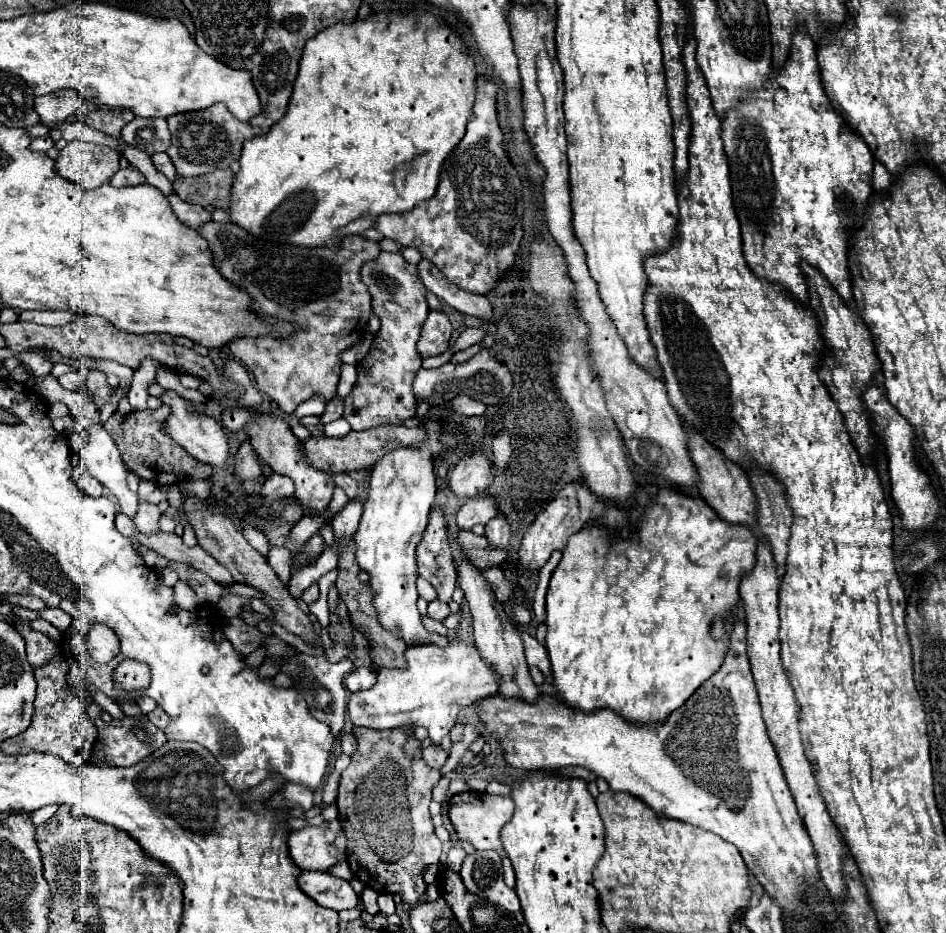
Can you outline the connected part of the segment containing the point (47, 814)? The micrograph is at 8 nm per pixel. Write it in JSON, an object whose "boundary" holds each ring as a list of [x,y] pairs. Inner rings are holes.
{"boundary":[[[56,804],[46,805],[37,809],[32,816],[32,822],[35,827],[38,827],[45,823],[49,818],[51,818],[55,812],[58,810],[59,806]]]}

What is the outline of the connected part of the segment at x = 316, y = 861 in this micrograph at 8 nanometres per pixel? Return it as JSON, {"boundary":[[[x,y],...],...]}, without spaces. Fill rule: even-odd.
{"boundary":[[[337,820],[321,826],[307,826],[289,834],[289,856],[301,870],[327,870],[345,858],[333,840],[341,832]]]}

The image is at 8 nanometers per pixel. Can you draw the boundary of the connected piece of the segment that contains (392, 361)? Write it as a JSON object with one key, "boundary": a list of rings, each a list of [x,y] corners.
{"boundary":[[[381,252],[373,262],[361,268],[361,278],[373,296],[373,312],[381,320],[381,328],[375,334],[369,354],[357,364],[357,384],[345,398],[343,418],[353,430],[367,430],[383,424],[401,426],[415,416],[417,404],[411,392],[411,380],[421,368],[417,342],[421,326],[429,314],[427,288],[419,280],[419,270],[409,264],[401,252]]]}

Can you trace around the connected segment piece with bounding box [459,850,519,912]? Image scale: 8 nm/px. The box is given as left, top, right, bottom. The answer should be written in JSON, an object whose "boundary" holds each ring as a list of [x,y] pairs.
{"boundary":[[[475,852],[463,860],[461,878],[469,892],[479,894],[509,912],[519,910],[519,898],[513,888],[507,888],[503,882],[503,868],[501,858],[497,852]]]}

